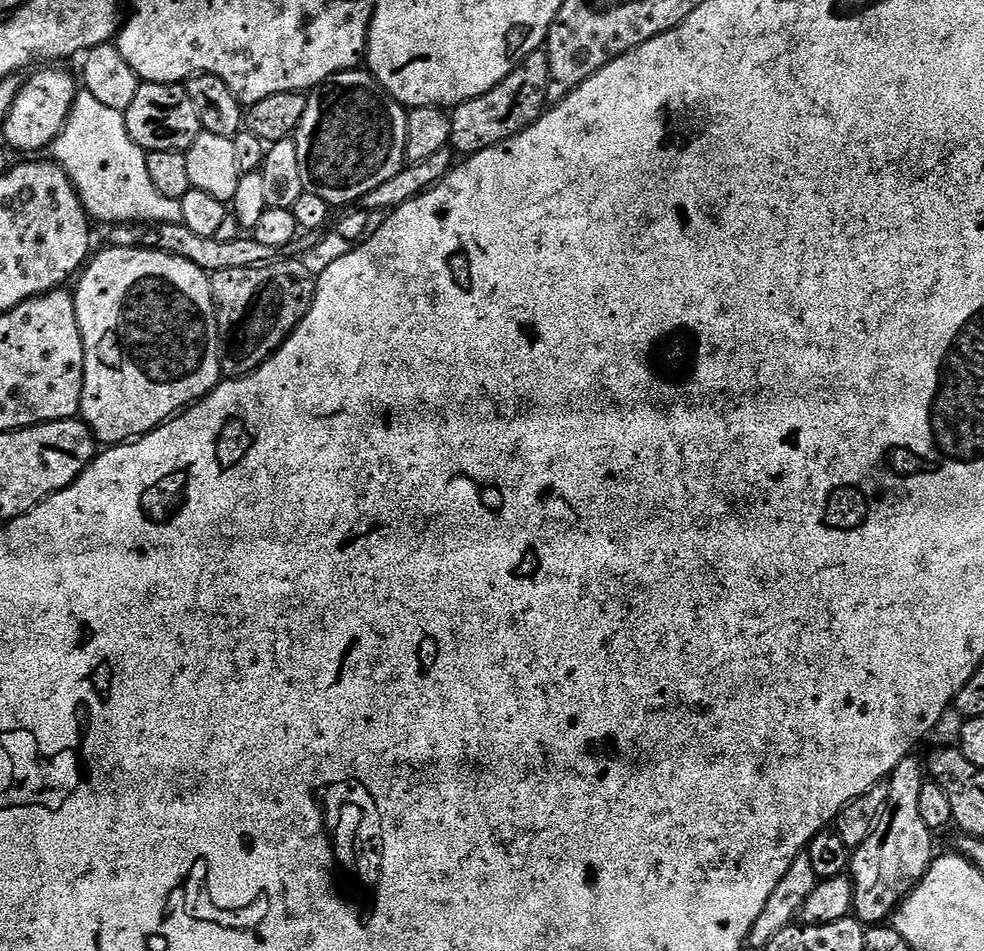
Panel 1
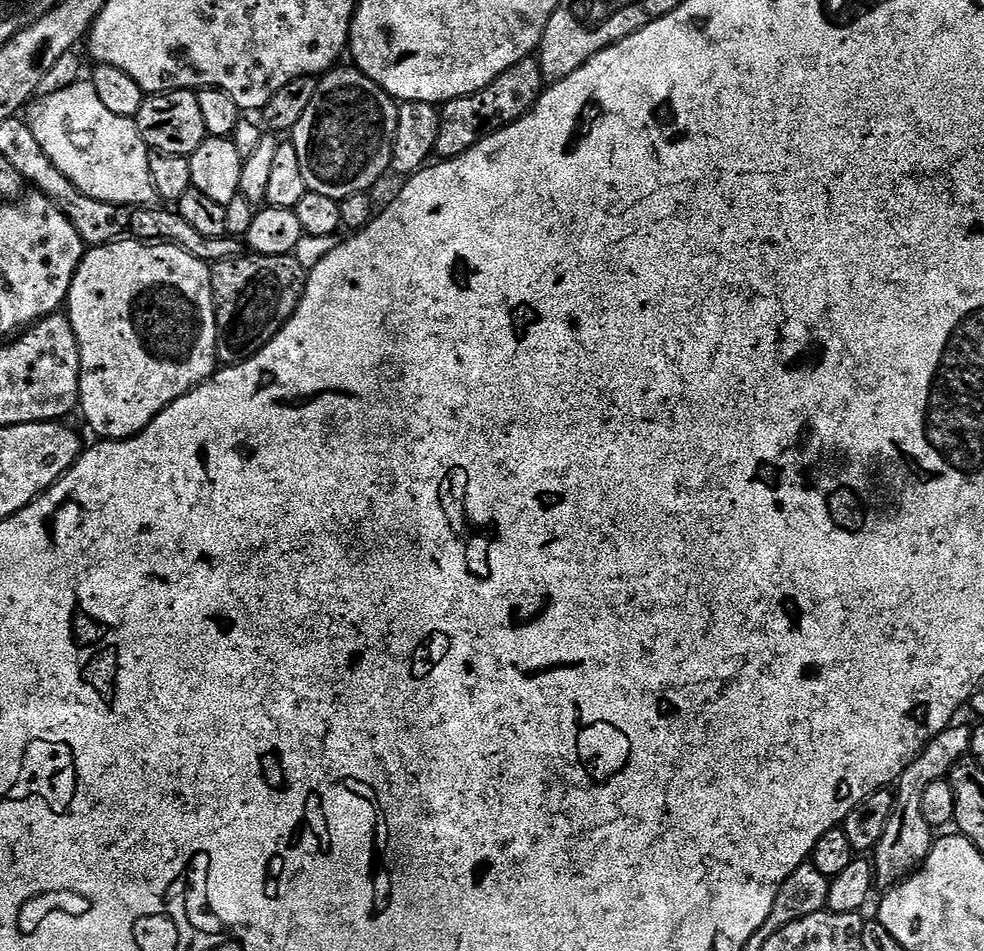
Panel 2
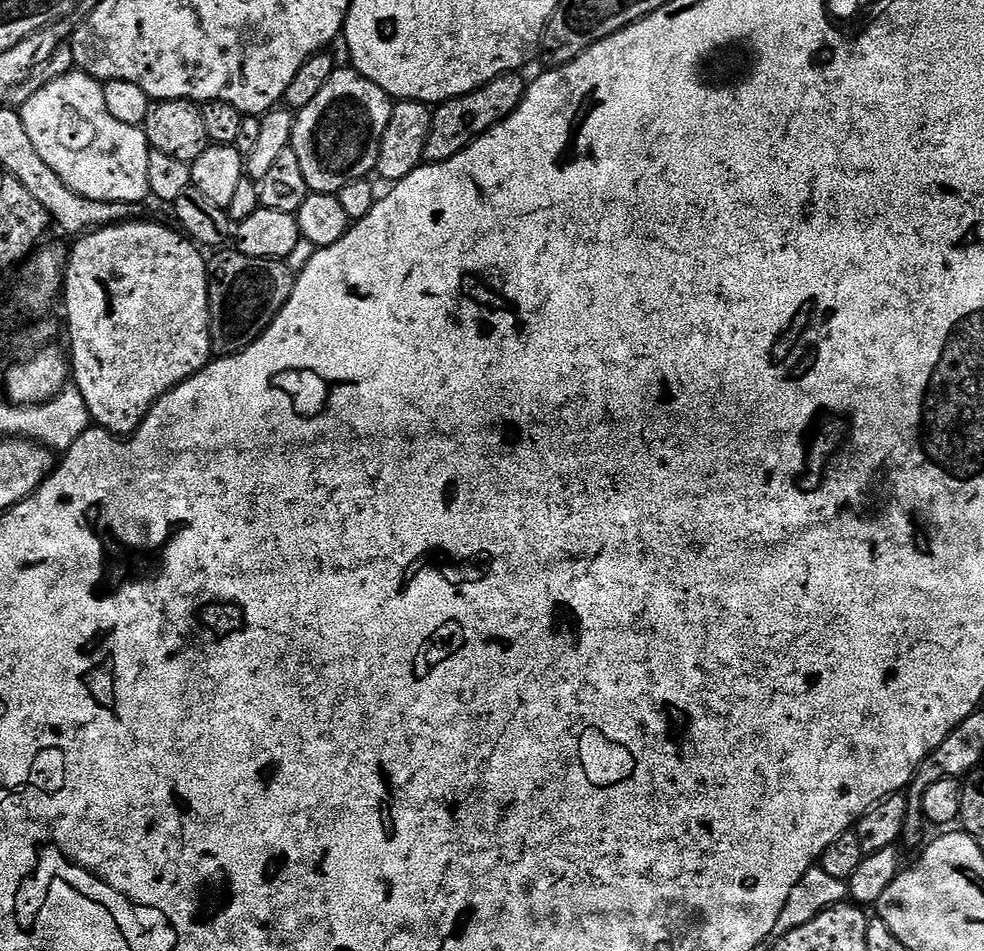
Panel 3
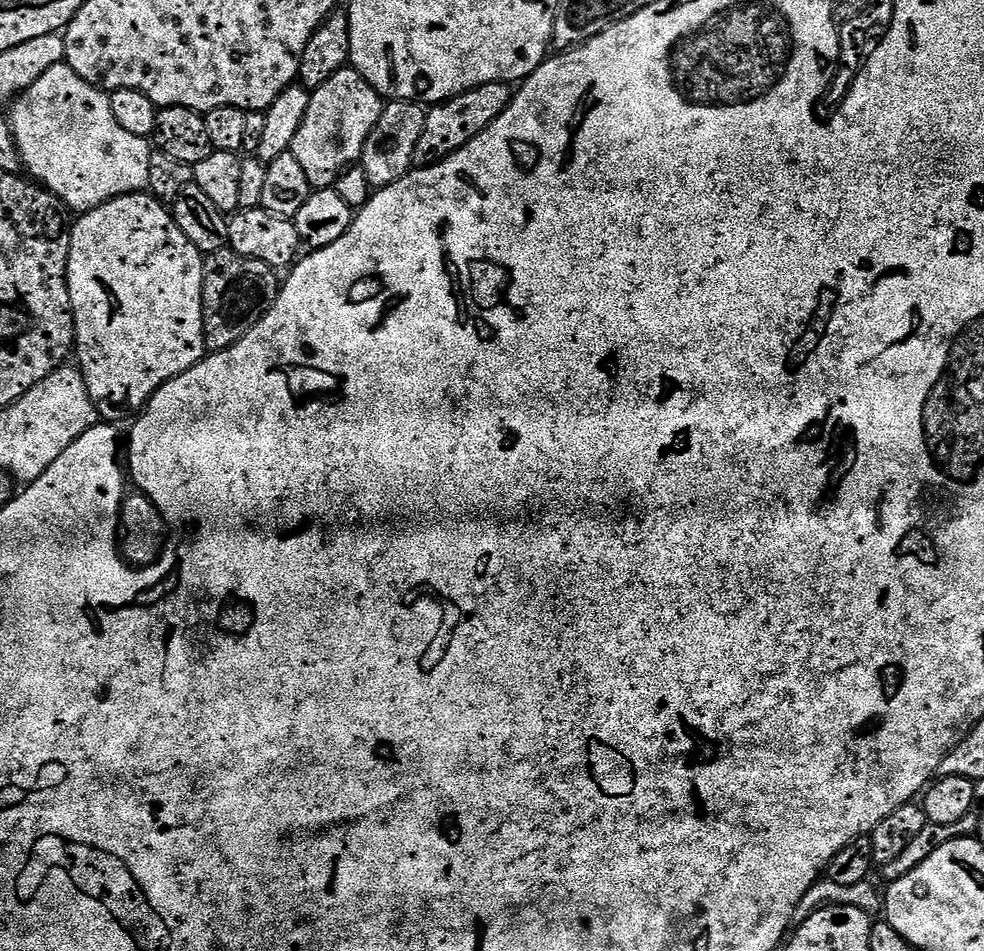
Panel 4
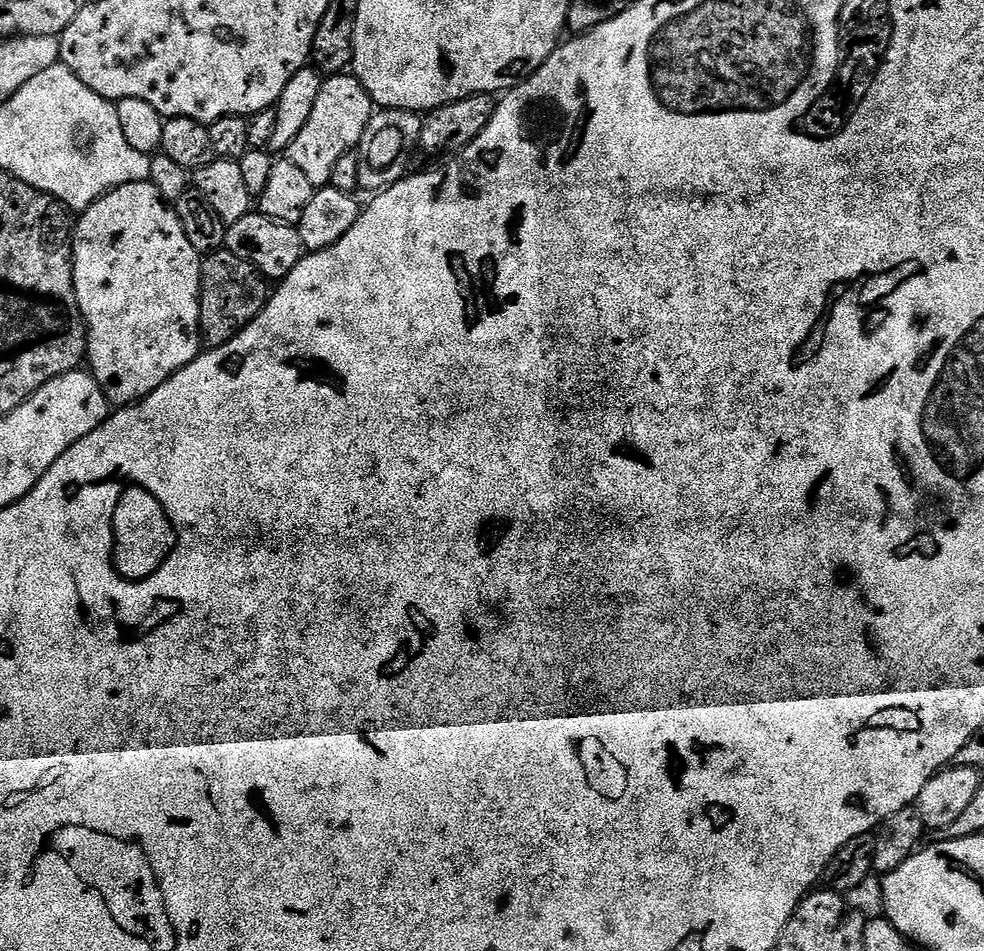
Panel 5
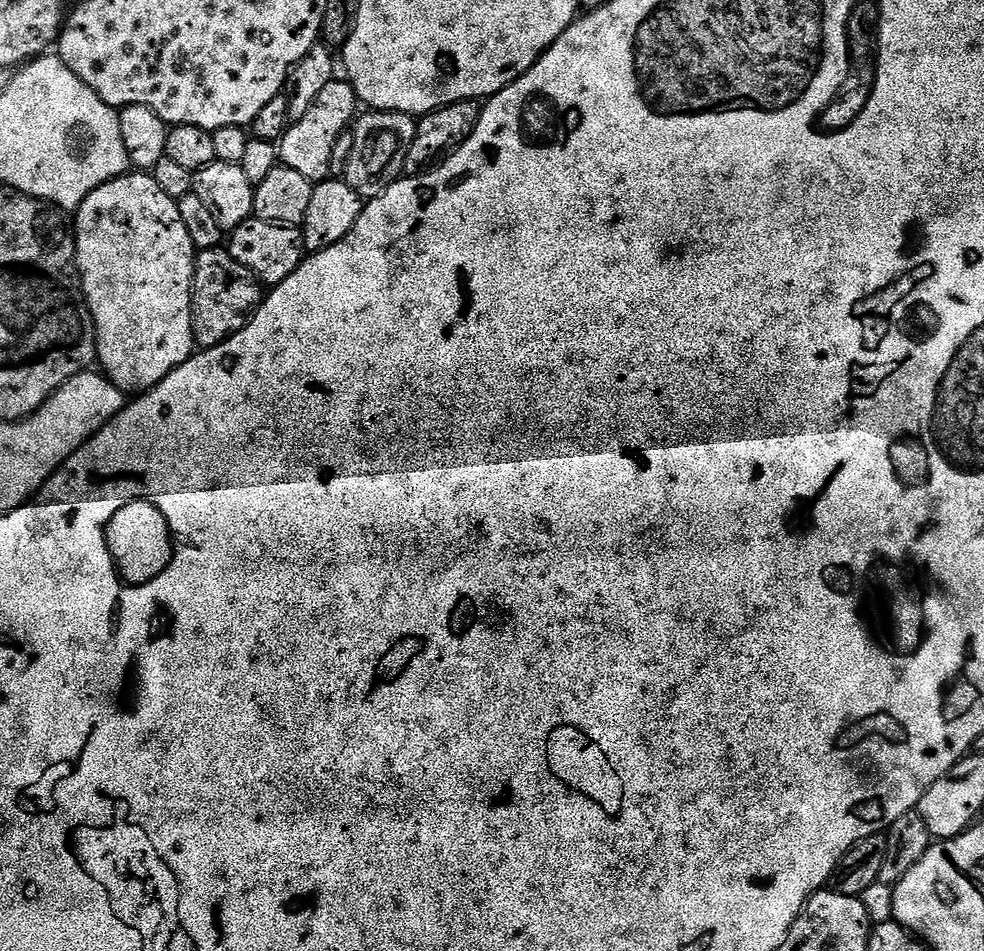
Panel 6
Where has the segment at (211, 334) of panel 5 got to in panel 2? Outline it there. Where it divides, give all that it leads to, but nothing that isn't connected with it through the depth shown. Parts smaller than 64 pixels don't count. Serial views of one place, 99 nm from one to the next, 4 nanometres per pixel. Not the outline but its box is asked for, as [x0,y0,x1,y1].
[211,254,306,365]

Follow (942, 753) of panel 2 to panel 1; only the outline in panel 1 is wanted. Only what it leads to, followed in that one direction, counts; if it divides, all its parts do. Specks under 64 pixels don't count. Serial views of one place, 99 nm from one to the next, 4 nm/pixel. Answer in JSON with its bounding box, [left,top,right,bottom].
[850,754,934,926]

